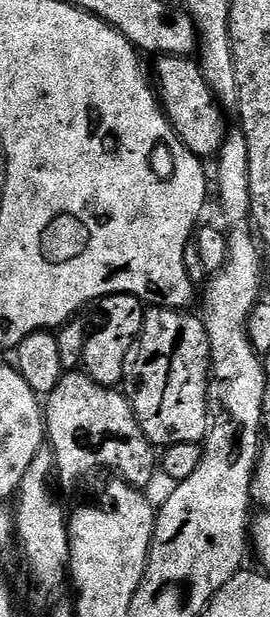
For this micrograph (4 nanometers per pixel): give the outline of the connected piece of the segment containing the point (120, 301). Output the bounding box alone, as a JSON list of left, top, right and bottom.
[81,294,147,388]

